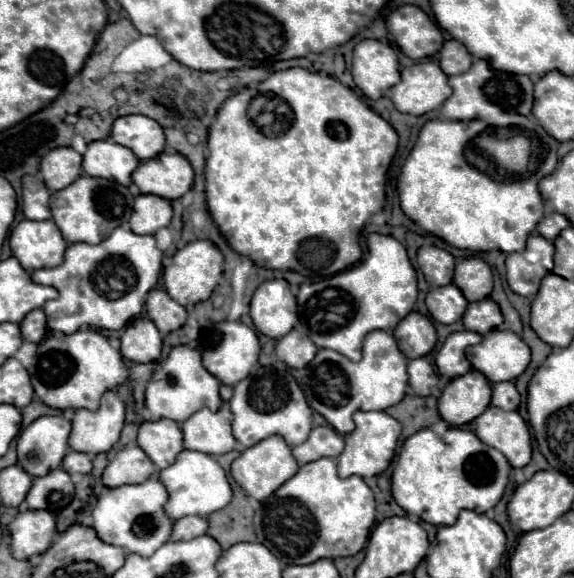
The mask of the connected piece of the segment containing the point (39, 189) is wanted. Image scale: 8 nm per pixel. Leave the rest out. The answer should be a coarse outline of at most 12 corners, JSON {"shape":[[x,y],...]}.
{"shape":[[22,178],[23,220],[47,220],[49,190],[43,180]]}

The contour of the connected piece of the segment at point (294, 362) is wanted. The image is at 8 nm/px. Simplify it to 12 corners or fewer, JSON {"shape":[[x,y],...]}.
{"shape":[[299,330],[277,340],[277,358],[303,368],[317,346]]}

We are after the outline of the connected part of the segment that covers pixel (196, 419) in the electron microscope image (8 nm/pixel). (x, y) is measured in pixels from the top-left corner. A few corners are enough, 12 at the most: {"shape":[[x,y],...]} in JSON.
{"shape":[[207,408],[183,422],[187,450],[219,456],[235,448],[231,410]]}

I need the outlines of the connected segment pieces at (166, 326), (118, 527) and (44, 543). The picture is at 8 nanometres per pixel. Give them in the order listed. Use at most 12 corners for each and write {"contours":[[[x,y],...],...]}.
{"contours":[[[153,288],[147,316],[161,334],[179,330],[187,310],[163,288]],[[157,478],[109,488],[93,508],[107,544],[143,556],[171,536]],[[47,510],[19,512],[7,528],[19,560],[43,554],[57,532]]]}

